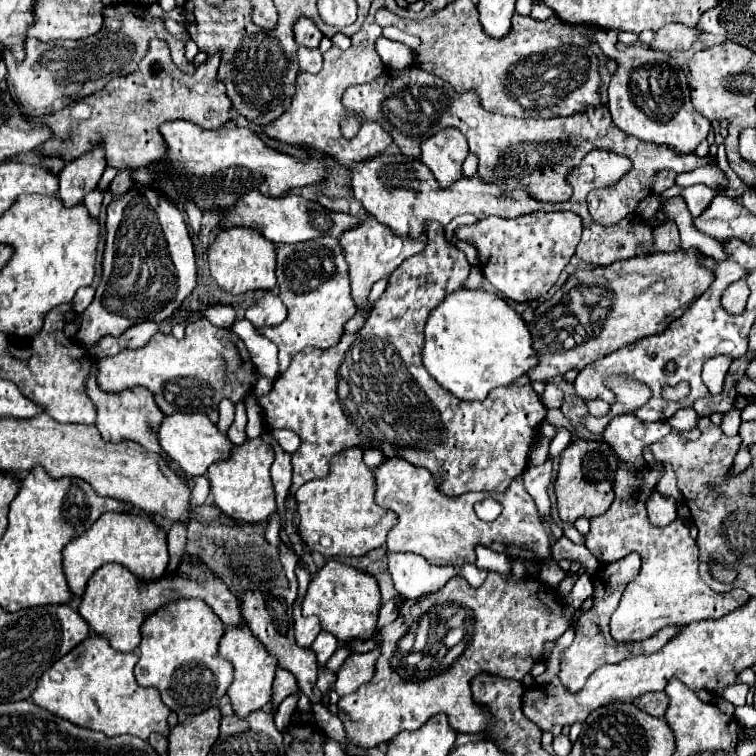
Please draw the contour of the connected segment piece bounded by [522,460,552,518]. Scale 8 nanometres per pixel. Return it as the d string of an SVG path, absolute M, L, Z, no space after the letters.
M548 460L542 466L530 466L526 468L526 472L522 474L524 478L524 486L530 492L530 496L534 498L538 512L542 518L548 518L550 512L550 498L548 498L548 486L552 480L552 462Z

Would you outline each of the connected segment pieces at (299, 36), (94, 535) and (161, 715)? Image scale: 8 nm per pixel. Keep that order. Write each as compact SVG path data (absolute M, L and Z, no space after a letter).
M302 16L296 24L294 24L294 36L298 44L304 44L308 48L318 48L320 40L324 38L324 34L320 32L320 28L306 16Z
M104 512L82 536L74 538L62 552L64 556L64 574L68 578L70 590L74 596L82 596L86 582L96 568L108 562L118 562L128 566L134 574L144 580L162 576L168 568L168 540L166 530L158 526L148 514L142 512Z
M90 630L86 640L82 640L66 656L54 662L46 674L42 674L38 688L32 694L32 702L60 718L74 722L76 726L100 730L108 736L132 734L148 740L152 732L168 730L170 708L162 702L156 688L142 688L136 682L136 662L136 654L114 650L108 638Z

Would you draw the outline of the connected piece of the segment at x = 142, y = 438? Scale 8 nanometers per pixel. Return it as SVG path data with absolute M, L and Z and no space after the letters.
M94 360L92 370L90 370L90 378L88 378L88 382L86 382L86 394L90 396L90 400L92 400L94 406L96 406L96 412L98 412L96 428L100 430L102 438L108 440L108 442L110 442L110 440L114 440L114 442L120 442L120 440L138 442L138 444L144 446L146 450L160 452L160 454L170 462L170 458L160 450L154 432L150 430L152 426L158 426L158 424L160 424L160 418L164 418L164 414L160 412L160 408L158 408L156 402L154 402L152 392L150 392L148 388L142 388L142 386L128 388L128 390L122 390L122 392L104 392L104 390L100 390L100 386L98 386L98 382L96 382L96 374L98 374L98 362Z

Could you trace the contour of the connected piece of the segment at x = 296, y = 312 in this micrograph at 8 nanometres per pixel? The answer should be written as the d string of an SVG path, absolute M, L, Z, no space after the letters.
M322 236L300 244L280 244L276 248L278 296L288 308L288 318L280 326L258 332L278 346L280 372L284 372L292 358L304 348L314 346L324 350L336 346L344 334L344 324L356 314L356 304L350 294L348 264L338 238Z

